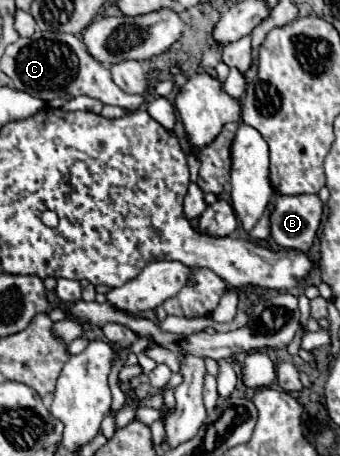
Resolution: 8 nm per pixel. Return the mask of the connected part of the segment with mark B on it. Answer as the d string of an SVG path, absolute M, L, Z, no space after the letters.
M277 195L277 205L271 213L271 235L281 247L307 253L315 241L321 217L323 217L323 203L317 195L289 195L289 197Z

